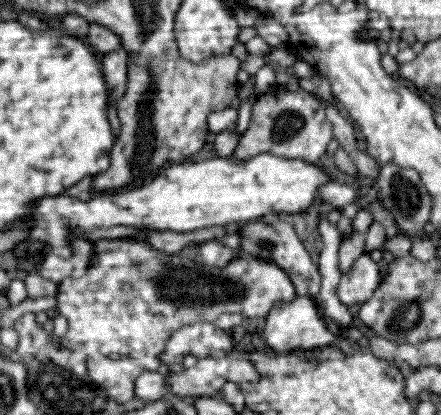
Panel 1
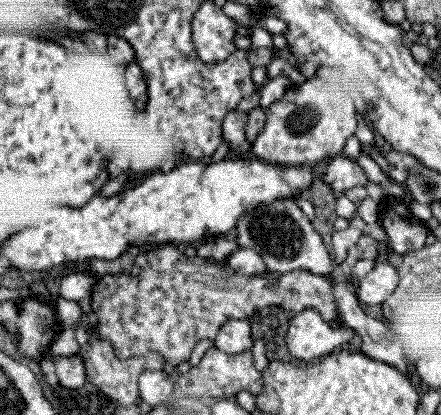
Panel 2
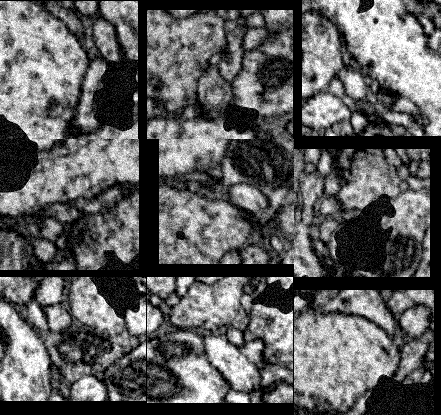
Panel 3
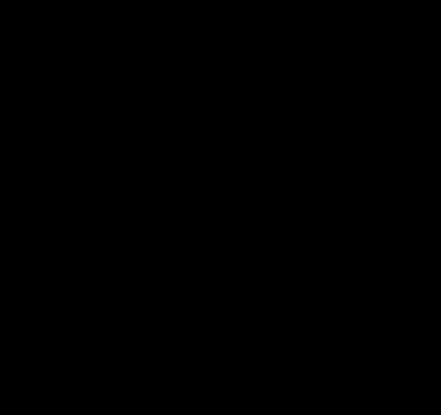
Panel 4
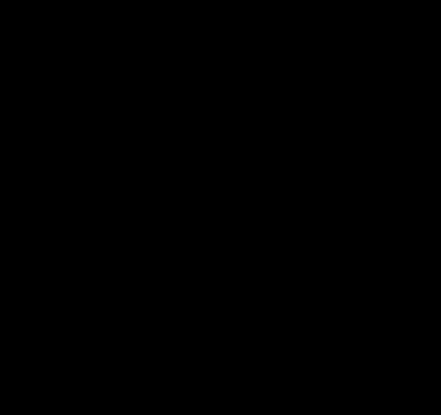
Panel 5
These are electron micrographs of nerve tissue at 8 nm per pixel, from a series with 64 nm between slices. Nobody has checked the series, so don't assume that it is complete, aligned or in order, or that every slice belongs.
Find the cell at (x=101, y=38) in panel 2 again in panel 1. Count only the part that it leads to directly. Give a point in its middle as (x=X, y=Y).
(x=76, y=24)

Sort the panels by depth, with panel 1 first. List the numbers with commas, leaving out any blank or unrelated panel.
1, 2, 3

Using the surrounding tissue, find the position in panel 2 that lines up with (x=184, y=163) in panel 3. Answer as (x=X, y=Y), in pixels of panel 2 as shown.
(x=192, y=231)

